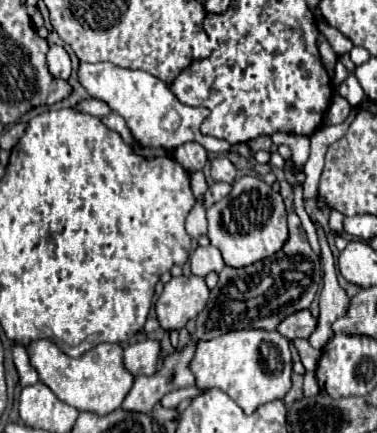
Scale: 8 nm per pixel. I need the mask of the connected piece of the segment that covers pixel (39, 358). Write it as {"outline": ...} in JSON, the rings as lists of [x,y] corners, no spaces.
{"outline":[[[39,339],[29,345],[31,365],[37,369],[39,379],[67,405],[79,411],[91,411],[97,415],[107,415],[121,407],[125,395],[129,393],[135,377],[123,365],[123,347],[111,343],[99,343],[79,359],[61,353],[49,339]]]}

